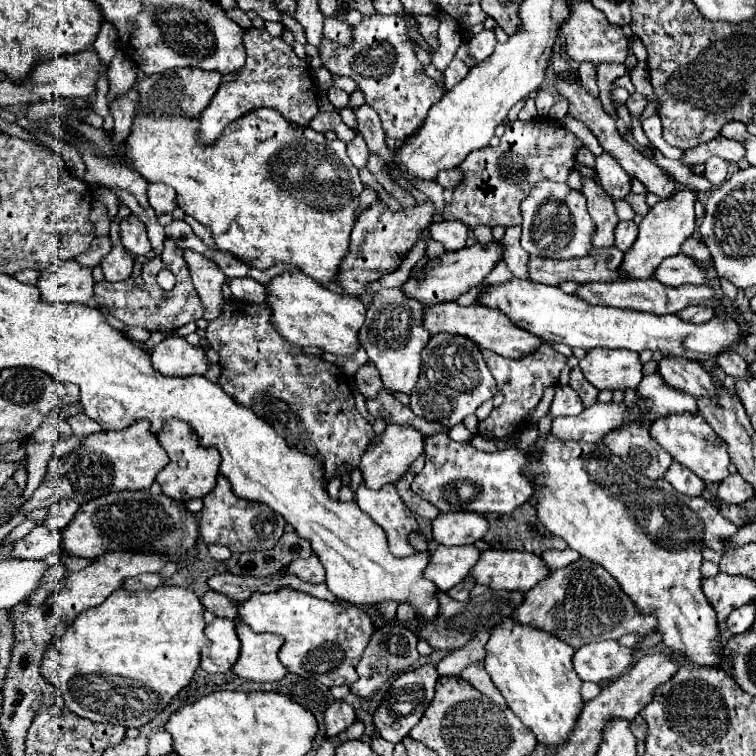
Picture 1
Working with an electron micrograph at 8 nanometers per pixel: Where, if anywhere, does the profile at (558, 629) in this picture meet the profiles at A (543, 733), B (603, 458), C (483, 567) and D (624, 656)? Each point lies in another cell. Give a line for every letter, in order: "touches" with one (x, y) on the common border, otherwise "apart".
A: touches (544, 630)
B: touches (622, 590)
C: touches (537, 583)
D: touches (595, 642)

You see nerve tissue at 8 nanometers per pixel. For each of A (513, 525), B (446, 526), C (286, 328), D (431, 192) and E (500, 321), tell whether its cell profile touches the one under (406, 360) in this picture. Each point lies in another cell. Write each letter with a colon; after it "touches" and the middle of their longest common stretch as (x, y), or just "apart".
A: apart
B: apart
C: touches (360, 327)
D: apart
E: touches (423, 322)

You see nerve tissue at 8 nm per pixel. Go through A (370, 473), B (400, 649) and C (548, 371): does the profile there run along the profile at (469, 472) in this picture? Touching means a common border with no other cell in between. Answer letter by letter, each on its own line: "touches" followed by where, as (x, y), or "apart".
A: touches (423, 445)
B: apart
C: touches (457, 441)

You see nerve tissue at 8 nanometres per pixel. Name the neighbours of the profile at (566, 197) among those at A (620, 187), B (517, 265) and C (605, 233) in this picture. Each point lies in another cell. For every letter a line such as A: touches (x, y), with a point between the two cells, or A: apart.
A: apart
B: touches (521, 244)
C: touches (590, 216)

